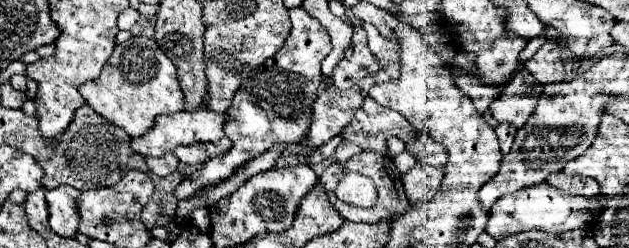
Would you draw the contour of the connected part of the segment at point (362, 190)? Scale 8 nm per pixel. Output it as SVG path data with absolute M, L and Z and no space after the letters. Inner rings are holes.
M345 173L343 179L337 185L335 195L345 201L353 203L357 207L367 207L373 205L377 199L377 191L373 183L367 183L367 177L357 175L357 173Z

